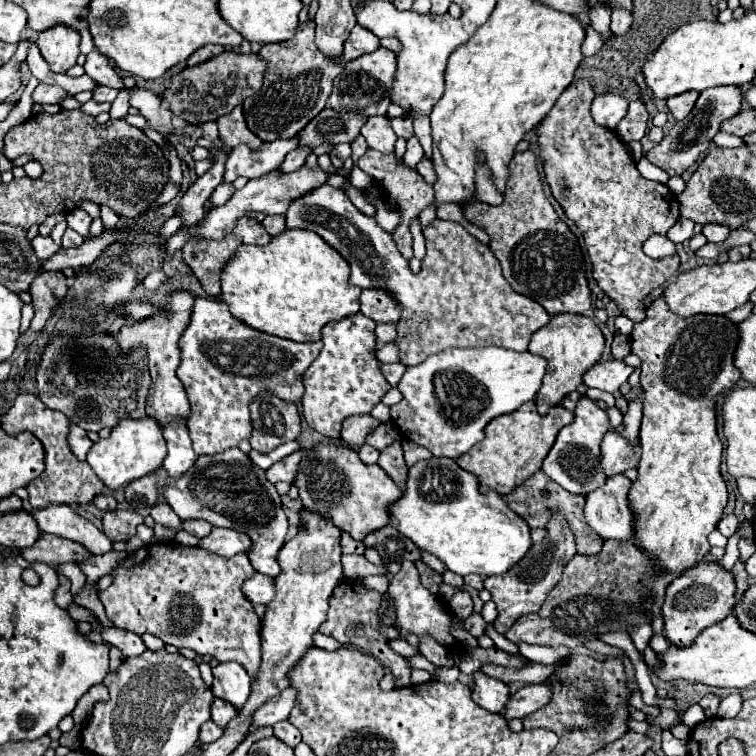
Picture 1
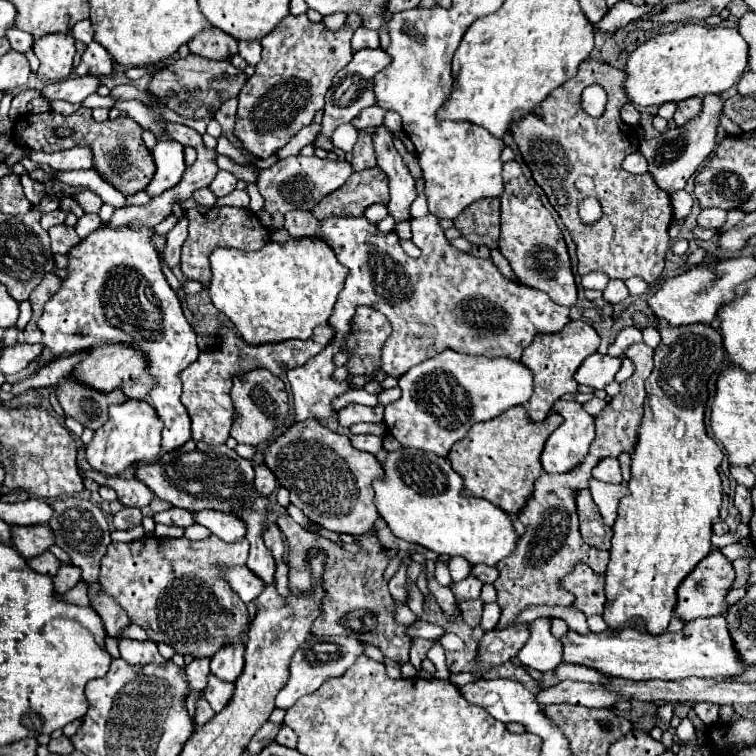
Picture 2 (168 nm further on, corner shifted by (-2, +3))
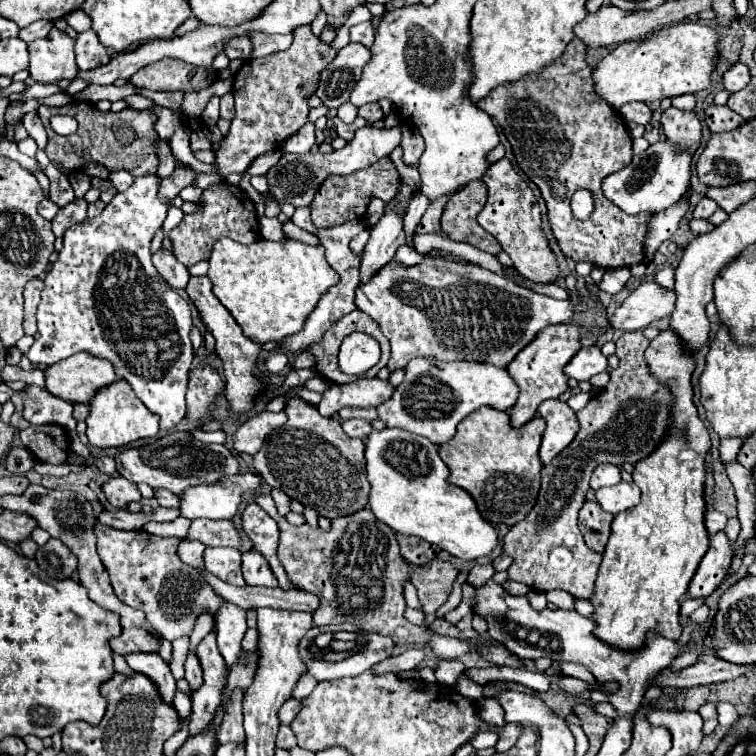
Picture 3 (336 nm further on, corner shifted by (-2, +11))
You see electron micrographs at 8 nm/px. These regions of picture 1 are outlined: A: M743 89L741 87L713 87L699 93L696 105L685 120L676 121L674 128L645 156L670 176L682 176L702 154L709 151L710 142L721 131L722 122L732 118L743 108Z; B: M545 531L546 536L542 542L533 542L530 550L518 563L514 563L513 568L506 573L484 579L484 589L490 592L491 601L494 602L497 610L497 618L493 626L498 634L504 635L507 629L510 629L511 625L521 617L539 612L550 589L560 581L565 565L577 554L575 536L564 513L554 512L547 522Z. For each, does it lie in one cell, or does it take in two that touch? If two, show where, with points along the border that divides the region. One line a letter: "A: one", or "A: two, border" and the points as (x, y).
A: one
B: one

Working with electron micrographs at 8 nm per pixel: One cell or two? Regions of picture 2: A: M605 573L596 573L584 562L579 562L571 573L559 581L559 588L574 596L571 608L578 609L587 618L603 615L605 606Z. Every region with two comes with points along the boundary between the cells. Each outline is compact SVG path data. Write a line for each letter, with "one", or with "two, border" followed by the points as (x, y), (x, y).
A: one

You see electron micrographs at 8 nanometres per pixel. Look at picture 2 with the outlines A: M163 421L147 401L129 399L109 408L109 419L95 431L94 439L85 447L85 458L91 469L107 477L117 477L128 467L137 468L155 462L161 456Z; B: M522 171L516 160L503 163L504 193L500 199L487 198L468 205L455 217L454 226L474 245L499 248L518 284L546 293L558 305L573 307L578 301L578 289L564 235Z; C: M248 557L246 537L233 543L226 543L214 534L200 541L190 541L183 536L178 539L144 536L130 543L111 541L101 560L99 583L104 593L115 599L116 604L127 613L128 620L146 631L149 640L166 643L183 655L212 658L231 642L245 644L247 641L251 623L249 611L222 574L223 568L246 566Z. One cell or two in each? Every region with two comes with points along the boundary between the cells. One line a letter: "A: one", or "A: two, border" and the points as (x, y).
A: one
B: two, border (500, 199), (498, 209), (500, 219), (498, 247)
C: one

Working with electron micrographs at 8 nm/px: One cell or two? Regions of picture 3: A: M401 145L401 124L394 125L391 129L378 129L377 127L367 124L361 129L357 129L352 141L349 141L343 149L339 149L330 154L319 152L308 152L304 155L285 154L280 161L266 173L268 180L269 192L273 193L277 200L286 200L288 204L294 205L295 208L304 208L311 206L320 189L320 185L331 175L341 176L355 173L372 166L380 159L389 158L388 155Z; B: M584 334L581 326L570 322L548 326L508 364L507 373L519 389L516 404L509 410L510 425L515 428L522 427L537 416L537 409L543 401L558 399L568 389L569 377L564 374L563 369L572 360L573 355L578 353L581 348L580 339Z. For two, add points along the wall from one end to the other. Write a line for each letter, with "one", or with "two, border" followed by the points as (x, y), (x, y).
A: one
B: one

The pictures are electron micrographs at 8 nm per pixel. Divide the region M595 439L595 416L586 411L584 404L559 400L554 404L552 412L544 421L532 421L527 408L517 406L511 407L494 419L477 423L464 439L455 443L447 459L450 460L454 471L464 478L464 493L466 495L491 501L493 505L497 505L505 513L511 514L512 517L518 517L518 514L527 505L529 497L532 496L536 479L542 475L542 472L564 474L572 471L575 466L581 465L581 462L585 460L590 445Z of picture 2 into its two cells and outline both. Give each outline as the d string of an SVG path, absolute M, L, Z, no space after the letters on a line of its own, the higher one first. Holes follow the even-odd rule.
M559 400L554 404L553 411L563 418L563 423L546 440L541 465L543 472L548 474L564 474L572 471L575 466L581 465L581 462L587 457L590 445L596 439L595 416L586 411L584 404L576 401Z
M517 406L474 425L447 457L454 471L464 478L464 493L491 501L505 513L518 517L532 496L536 479L542 475L541 456L546 440L561 423L563 418L556 411L552 410L544 421L534 422L525 406Z

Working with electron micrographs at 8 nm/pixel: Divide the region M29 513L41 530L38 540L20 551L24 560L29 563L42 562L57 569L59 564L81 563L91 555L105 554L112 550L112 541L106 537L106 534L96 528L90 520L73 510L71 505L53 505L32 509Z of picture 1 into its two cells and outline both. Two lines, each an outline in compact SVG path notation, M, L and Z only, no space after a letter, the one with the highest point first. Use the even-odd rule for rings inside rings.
M53 505L29 511L41 532L79 542L91 555L105 554L112 550L112 541L84 518L71 505Z
M41 532L38 540L28 548L21 549L21 555L29 563L42 562L57 569L59 564L81 563L91 556L91 552L79 542Z

